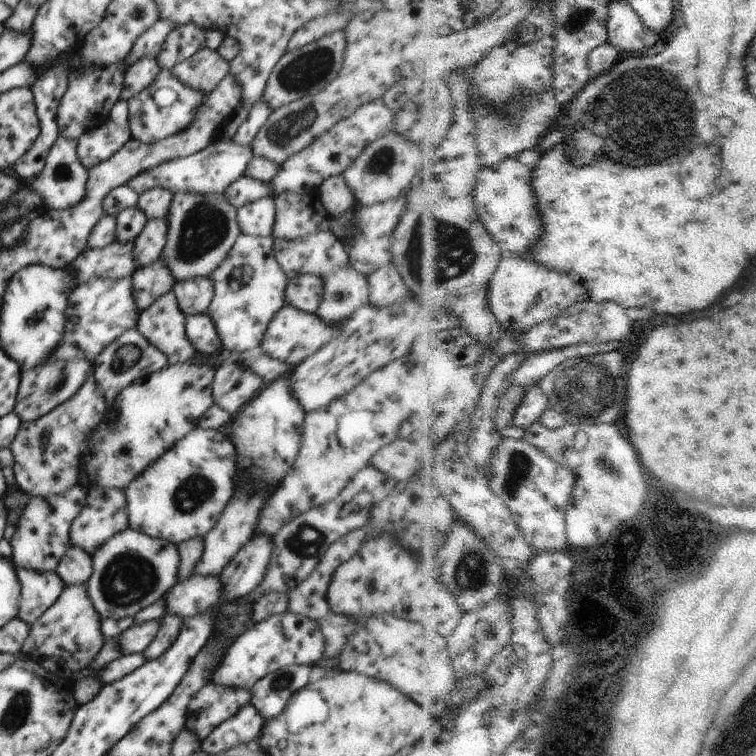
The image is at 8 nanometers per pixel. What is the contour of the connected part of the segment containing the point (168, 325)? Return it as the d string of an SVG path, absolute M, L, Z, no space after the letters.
M170 290L139 314L136 330L166 355L169 364L184 364L197 351L186 336L185 322L186 315Z

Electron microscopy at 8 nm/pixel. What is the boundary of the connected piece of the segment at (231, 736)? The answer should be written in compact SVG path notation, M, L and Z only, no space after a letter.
M246 704L234 716L214 728L210 736L202 740L200 749L206 754L220 754L240 744L256 741L262 732L262 726L264 718L260 716L260 712L252 704Z

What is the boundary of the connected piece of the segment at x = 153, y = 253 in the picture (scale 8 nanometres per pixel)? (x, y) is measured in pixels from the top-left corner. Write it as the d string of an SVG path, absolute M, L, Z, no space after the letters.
M165 218L147 220L142 232L133 241L134 256L138 264L134 272L138 272L140 268L152 266L159 259L162 248L166 244L166 236L168 236L168 222Z

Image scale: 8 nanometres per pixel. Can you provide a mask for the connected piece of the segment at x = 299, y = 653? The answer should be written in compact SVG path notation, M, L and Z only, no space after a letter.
M288 611L270 616L264 622L254 624L254 626L243 631L224 655L222 665L218 665L220 666L218 672L214 669L212 682L218 682L218 686L224 685L224 688L250 690L267 674L289 665L312 667L324 654L324 638L320 625L311 618Z

